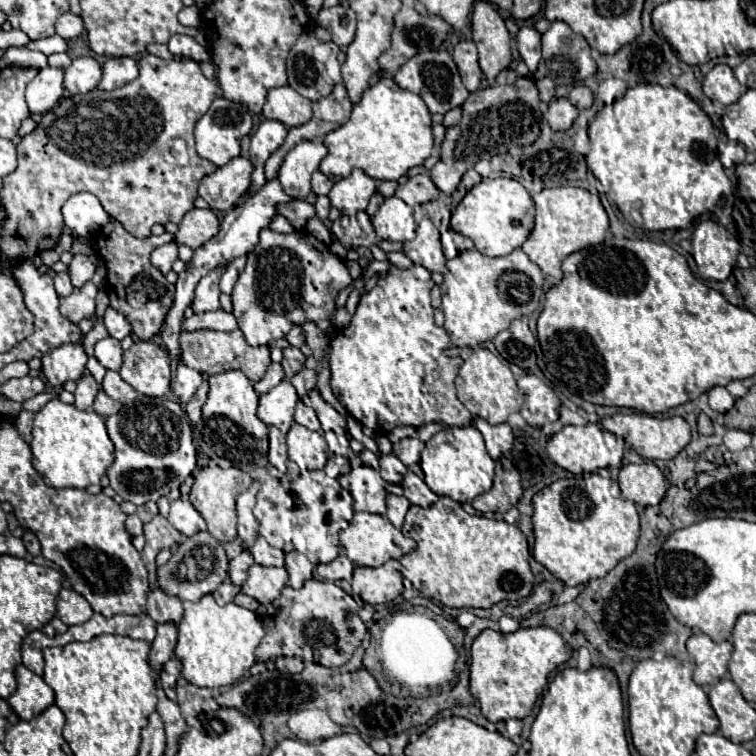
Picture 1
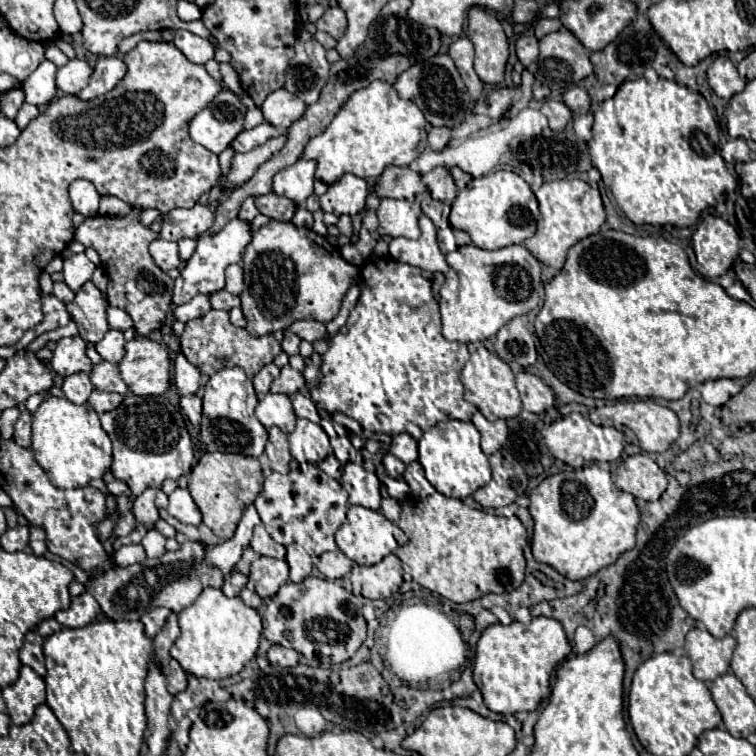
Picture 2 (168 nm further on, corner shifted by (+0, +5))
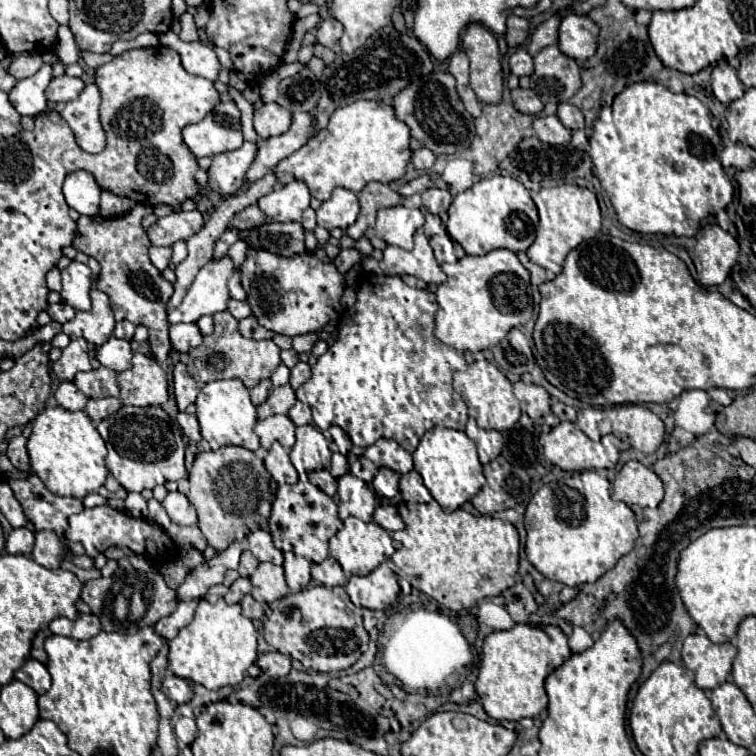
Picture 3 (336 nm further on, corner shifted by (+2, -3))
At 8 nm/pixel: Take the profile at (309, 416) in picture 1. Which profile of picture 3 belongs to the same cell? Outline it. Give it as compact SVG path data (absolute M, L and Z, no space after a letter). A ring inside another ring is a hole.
M296 402L290 412L288 412L288 418L296 424L296 426L304 426L304 424L312 424L312 412L310 412L310 406L304 404L304 402Z

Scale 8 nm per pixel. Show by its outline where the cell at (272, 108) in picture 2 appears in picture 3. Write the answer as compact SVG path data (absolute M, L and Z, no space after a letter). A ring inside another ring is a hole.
M276 102L270 104L262 104L260 108L254 110L254 130L260 138L272 138L272 136L280 136L290 128L290 120L292 114L278 106Z

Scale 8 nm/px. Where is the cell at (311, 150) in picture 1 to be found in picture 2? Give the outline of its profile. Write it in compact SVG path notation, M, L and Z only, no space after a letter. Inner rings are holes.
M298 158L292 166L286 166L274 176L274 192L302 206L304 200L312 194L314 170L316 170L314 160Z

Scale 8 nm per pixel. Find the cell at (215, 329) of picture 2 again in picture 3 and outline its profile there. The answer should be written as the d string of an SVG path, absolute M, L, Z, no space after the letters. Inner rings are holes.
M218 312L214 320L214 332L202 340L198 348L192 348L188 354L188 372L192 372L198 382L214 382L224 378L238 378L246 388L256 386L260 380L270 378L276 366L280 364L280 348L272 340L248 340L238 330L238 320L228 312Z

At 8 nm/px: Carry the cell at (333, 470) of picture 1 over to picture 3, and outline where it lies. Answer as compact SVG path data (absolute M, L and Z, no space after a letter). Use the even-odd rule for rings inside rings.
M316 470L308 476L308 480L312 484L316 484L322 492L326 492L328 496L336 494L336 478L332 478L332 474L328 470Z

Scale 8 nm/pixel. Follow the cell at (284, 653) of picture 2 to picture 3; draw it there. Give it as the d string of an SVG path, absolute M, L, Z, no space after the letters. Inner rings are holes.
M280 652L262 654L256 664L272 678L280 678L280 676L286 676L290 672L290 656L280 654Z

